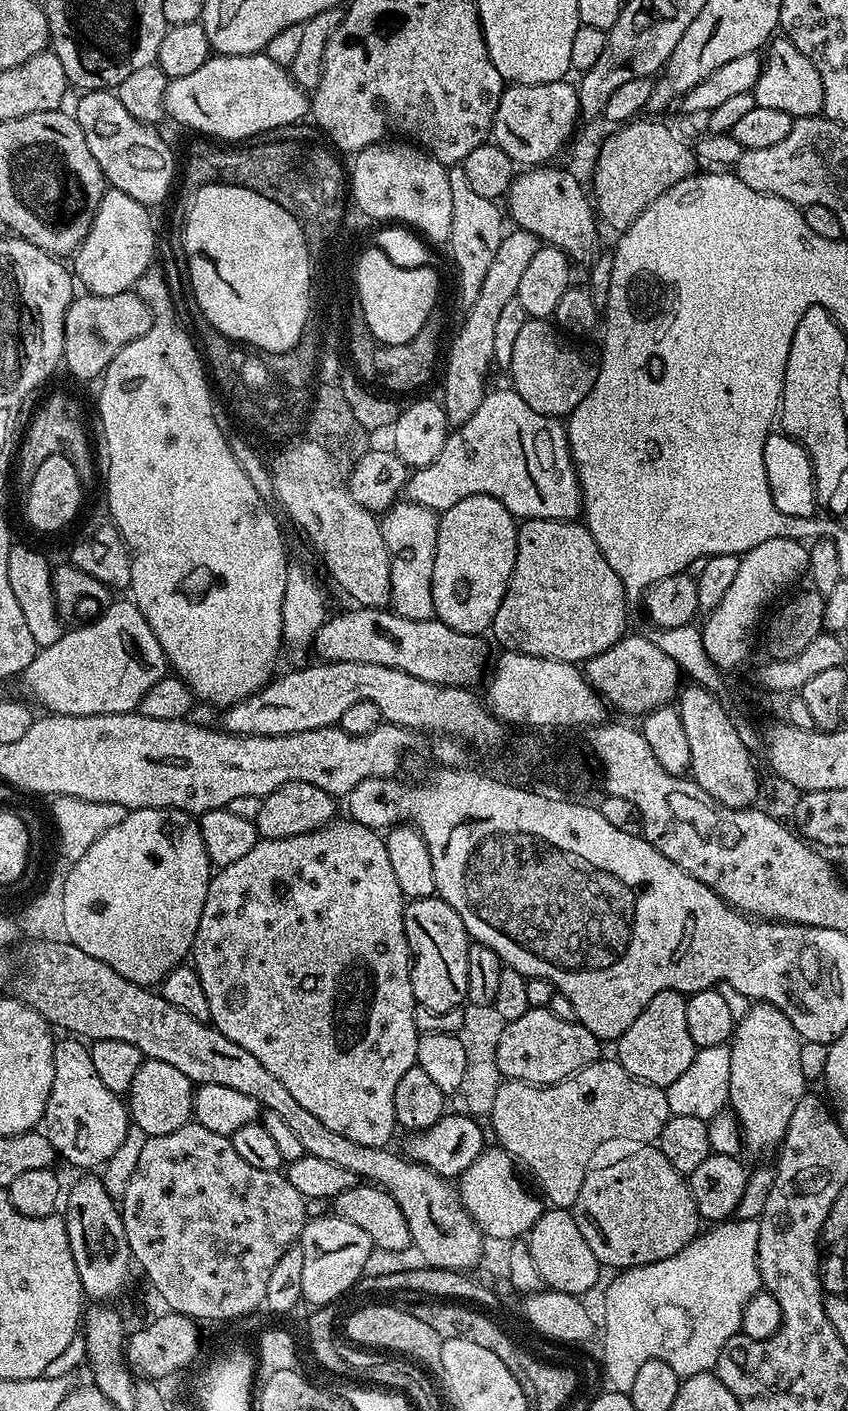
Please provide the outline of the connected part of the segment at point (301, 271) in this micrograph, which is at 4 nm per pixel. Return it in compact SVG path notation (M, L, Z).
M204 188L199 198L191 198L187 205L183 242L185 254L189 258L188 276L192 283L194 296L202 314L213 324L220 324L220 329L229 332L230 338L252 340L254 346L263 348L289 348L292 340L300 336L300 324L304 324L304 316L308 309L308 260L304 260L304 240L300 240L300 232L296 232L296 224L276 208L276 204L268 204L268 200L260 200L260 196L252 196L252 192L240 192L240 188Z

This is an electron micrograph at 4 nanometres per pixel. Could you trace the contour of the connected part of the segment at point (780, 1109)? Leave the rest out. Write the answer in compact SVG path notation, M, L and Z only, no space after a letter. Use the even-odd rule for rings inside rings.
M756 1002L751 1005L746 1018L738 1021L730 1041L730 1090L728 1104L730 1112L736 1117L740 1127L743 1147L752 1152L768 1152L779 1149L784 1142L786 1126L790 1126L790 1117L798 1106L798 1098L806 1091L804 1085L804 1056L800 1053L802 1041L794 1022L782 1014L773 1004Z

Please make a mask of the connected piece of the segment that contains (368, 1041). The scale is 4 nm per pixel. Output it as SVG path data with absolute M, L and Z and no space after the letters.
M337 818L310 834L277 840L257 839L250 854L219 869L208 887L206 906L202 906L202 918L198 918L198 930L190 953L191 967L195 968L202 982L202 990L206 990L212 1027L226 1034L230 1042L238 1042L242 1050L254 1054L254 1058L258 1058L258 1062L262 1062L262 1066L266 1066L266 1070L270 1070L270 1074L274 1074L274 1078L278 1078L286 1090L290 1090L290 1095L329 1130L350 1138L350 1142L375 1148L391 1145L392 1135L398 1132L394 1090L398 1090L402 1074L417 1067L416 1055L421 1037L416 1030L418 1005L412 989L412 957L404 925L405 907L406 897L398 886L394 869L390 867L390 854L386 854L384 836L377 829L362 826L351 818Z

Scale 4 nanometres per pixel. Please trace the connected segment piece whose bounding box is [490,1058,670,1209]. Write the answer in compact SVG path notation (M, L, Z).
M601 1058L557 1084L541 1086L510 1079L497 1083L490 1121L496 1144L507 1150L513 1161L524 1163L532 1171L533 1178L540 1183L543 1199L553 1208L571 1209L578 1198L578 1190L582 1190L582 1182L586 1182L586 1174L622 1162L622 1158L634 1154L634 1150L655 1145L669 1115L665 1089L634 1078L615 1058Z

